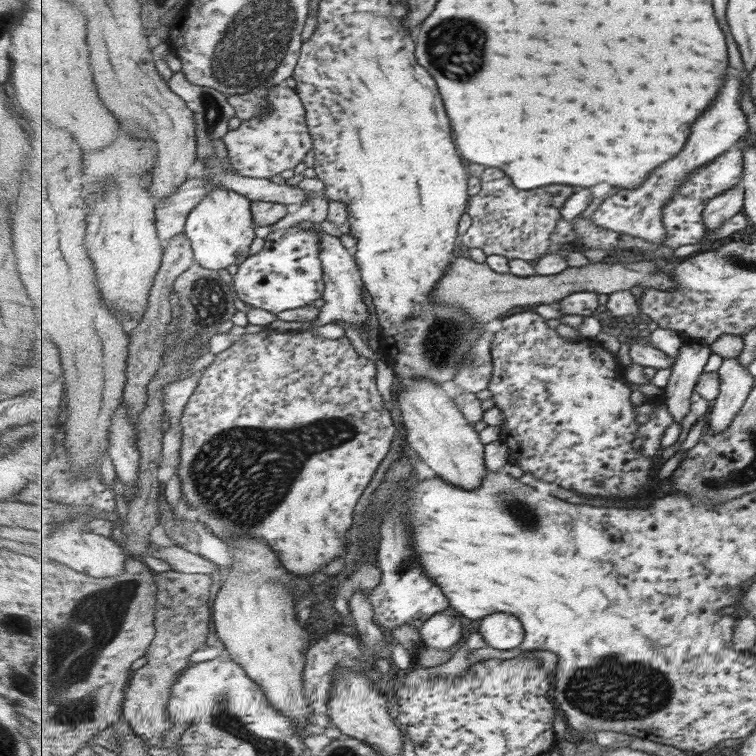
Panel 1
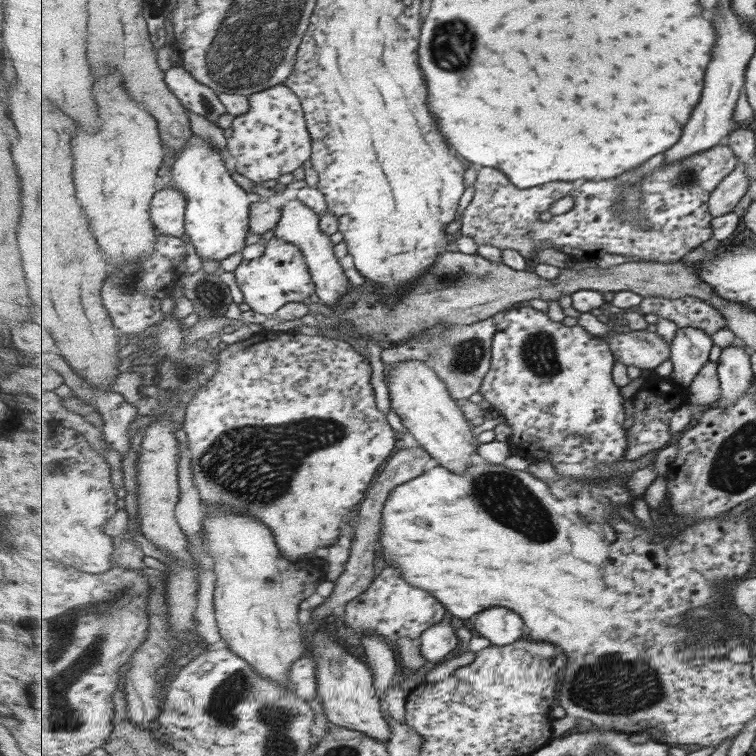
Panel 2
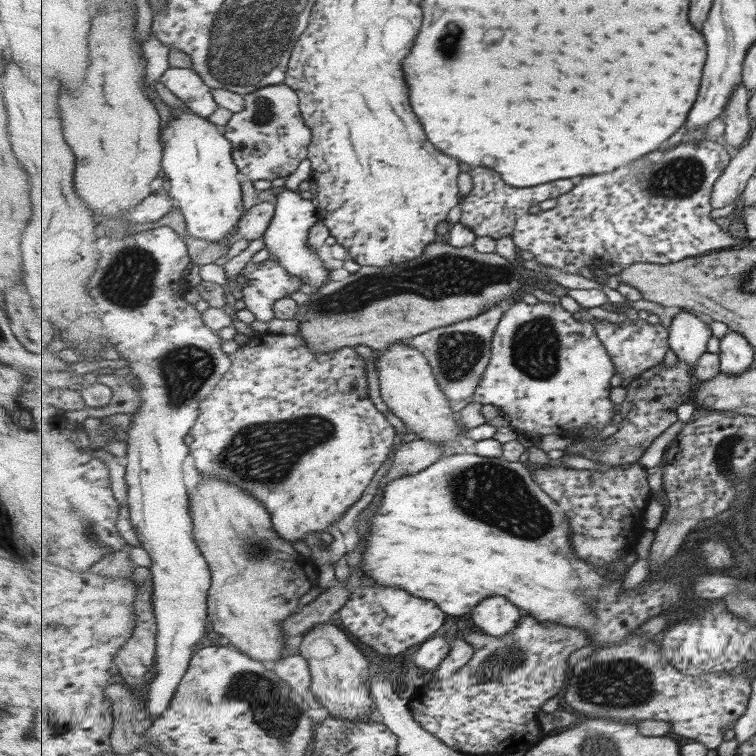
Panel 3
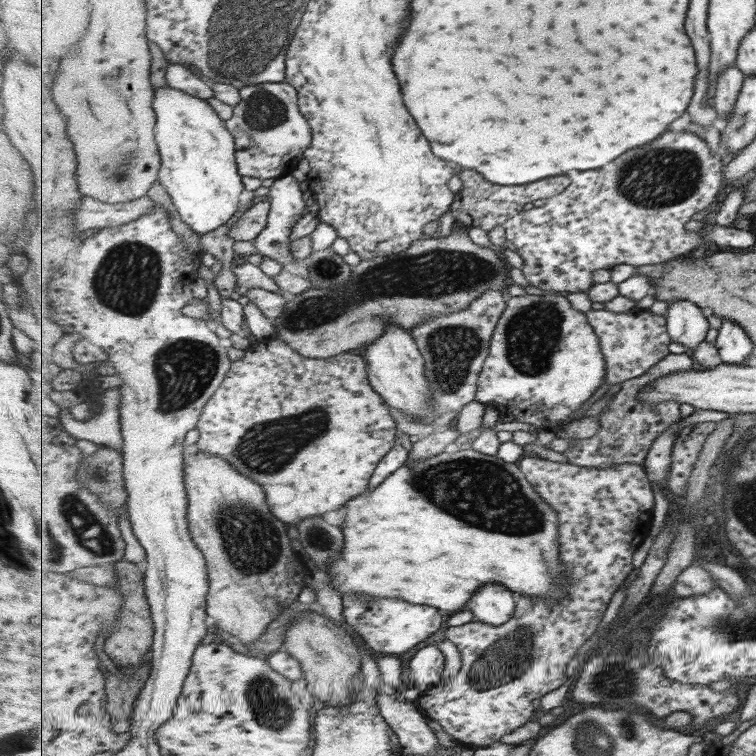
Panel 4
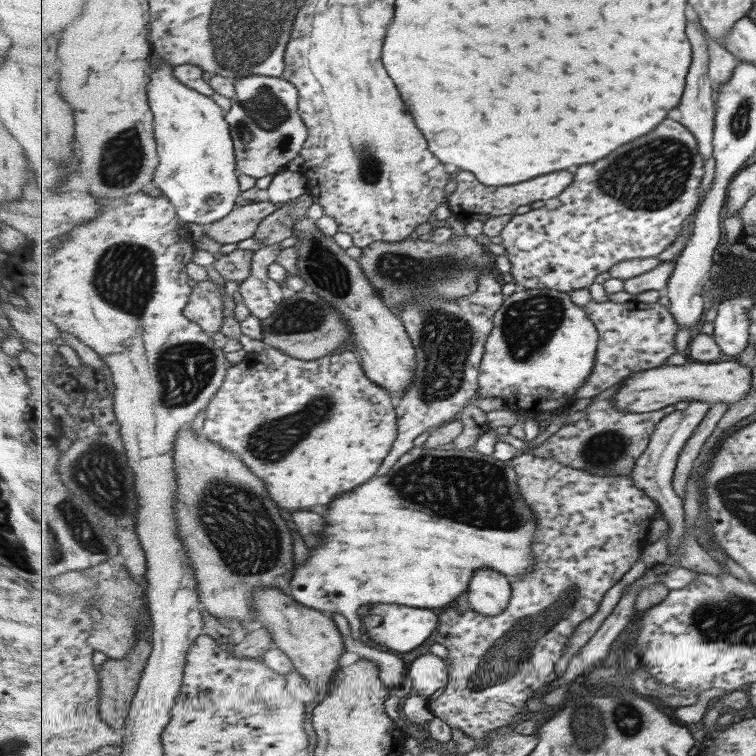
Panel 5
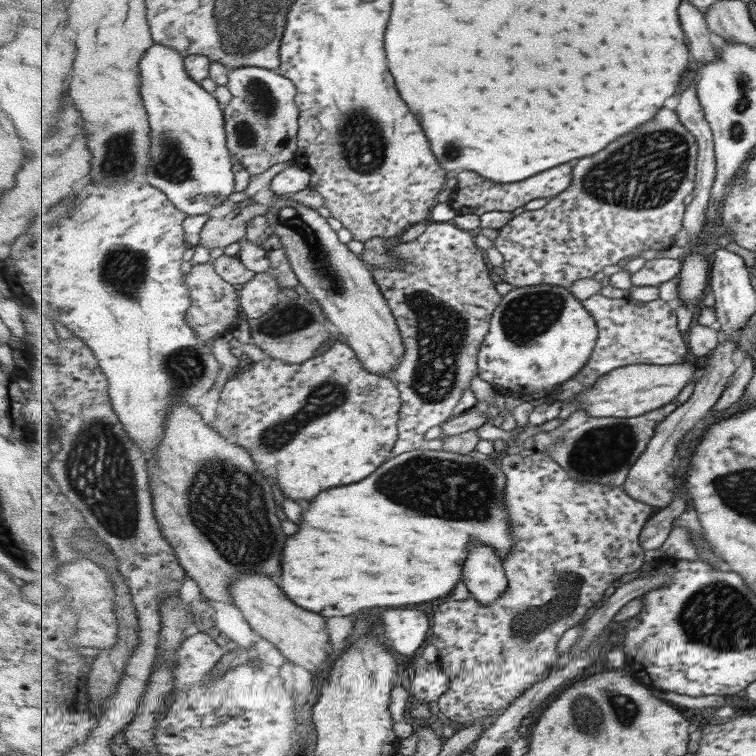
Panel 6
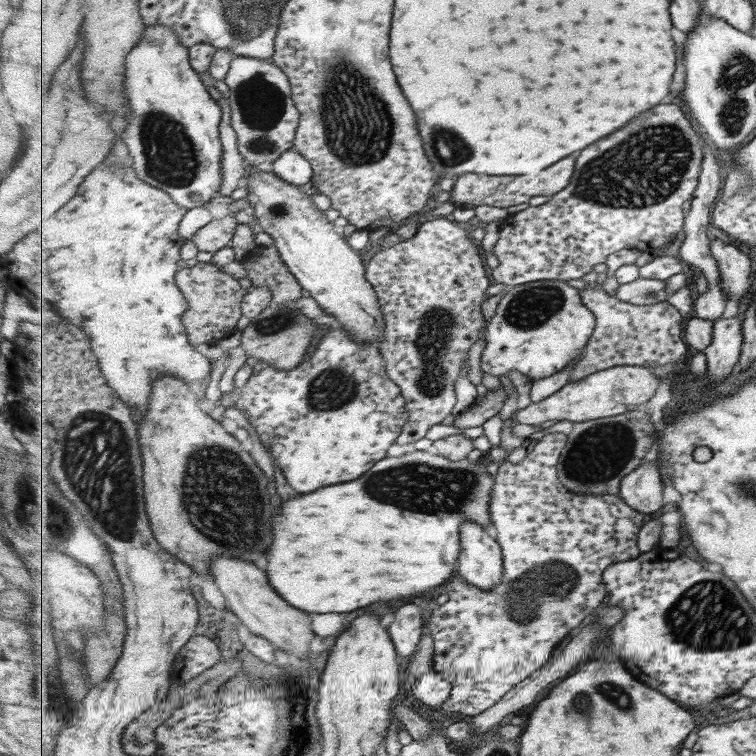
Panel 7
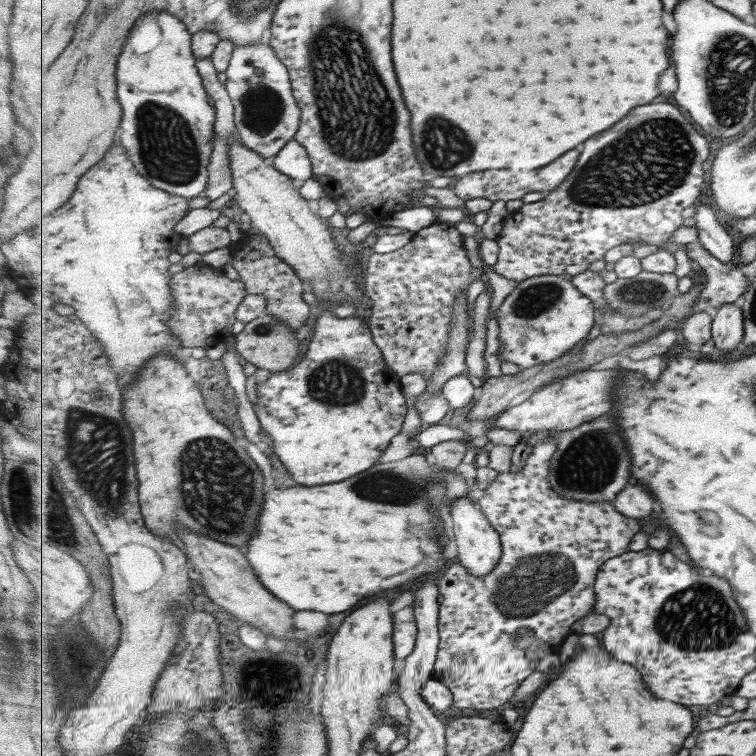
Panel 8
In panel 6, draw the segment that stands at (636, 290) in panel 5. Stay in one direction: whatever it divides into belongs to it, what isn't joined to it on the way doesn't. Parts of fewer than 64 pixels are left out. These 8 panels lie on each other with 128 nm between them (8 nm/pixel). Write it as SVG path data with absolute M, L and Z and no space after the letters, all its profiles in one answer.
M659 258L649 260L646 265L632 274L634 286L656 286L673 280L682 272L682 259Z

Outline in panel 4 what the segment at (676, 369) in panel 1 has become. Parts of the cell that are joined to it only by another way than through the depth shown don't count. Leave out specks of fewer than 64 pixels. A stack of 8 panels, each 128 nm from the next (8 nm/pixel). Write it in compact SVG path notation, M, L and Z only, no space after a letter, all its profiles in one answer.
M687 300L670 304L666 317L672 342L684 344L689 348L688 352L693 351L701 341L706 340L711 328L703 309Z

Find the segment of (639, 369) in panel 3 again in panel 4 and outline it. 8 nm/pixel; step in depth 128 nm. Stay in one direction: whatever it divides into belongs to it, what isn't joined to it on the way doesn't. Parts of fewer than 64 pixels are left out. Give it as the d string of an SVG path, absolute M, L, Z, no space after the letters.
M603 308L588 310L586 315L599 335L605 361L607 361L606 384L621 384L639 378L670 353L669 347L673 342L668 331L666 314L657 315L637 308L629 313L616 313Z

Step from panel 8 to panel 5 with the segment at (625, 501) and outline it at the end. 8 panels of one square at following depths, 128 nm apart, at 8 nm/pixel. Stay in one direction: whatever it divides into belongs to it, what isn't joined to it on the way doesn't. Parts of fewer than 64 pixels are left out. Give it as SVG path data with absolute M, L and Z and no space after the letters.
M693 401L686 409L675 411L663 418L651 435L650 445L646 448L646 452L636 461L631 475L642 491L647 496L654 498L654 501L659 504L660 515L670 524L669 549L680 554L680 565L697 573L719 576L727 572L725 566L719 560L715 560L713 554L708 554L703 548L703 544L699 544L697 538L690 538L688 535L684 497L674 489L674 474L682 450L693 433L699 428L700 422L707 416L711 407L710 402Z

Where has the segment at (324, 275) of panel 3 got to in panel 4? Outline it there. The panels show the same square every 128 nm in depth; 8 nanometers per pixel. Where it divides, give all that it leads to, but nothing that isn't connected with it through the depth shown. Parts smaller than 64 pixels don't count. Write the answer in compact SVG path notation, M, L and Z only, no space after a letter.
M287 175L276 179L270 187L270 192L267 194L267 198L270 201L270 215L268 218L268 226L259 234L259 237L254 241L254 246L258 253L263 254L266 258L269 257L273 260L277 260L279 264L295 264L297 259L291 255L291 246L293 242L289 242L289 236L291 236L291 229L297 220L301 220L303 210L305 210L305 200L303 200L303 190L301 190L301 182L297 178L293 178L292 175Z

